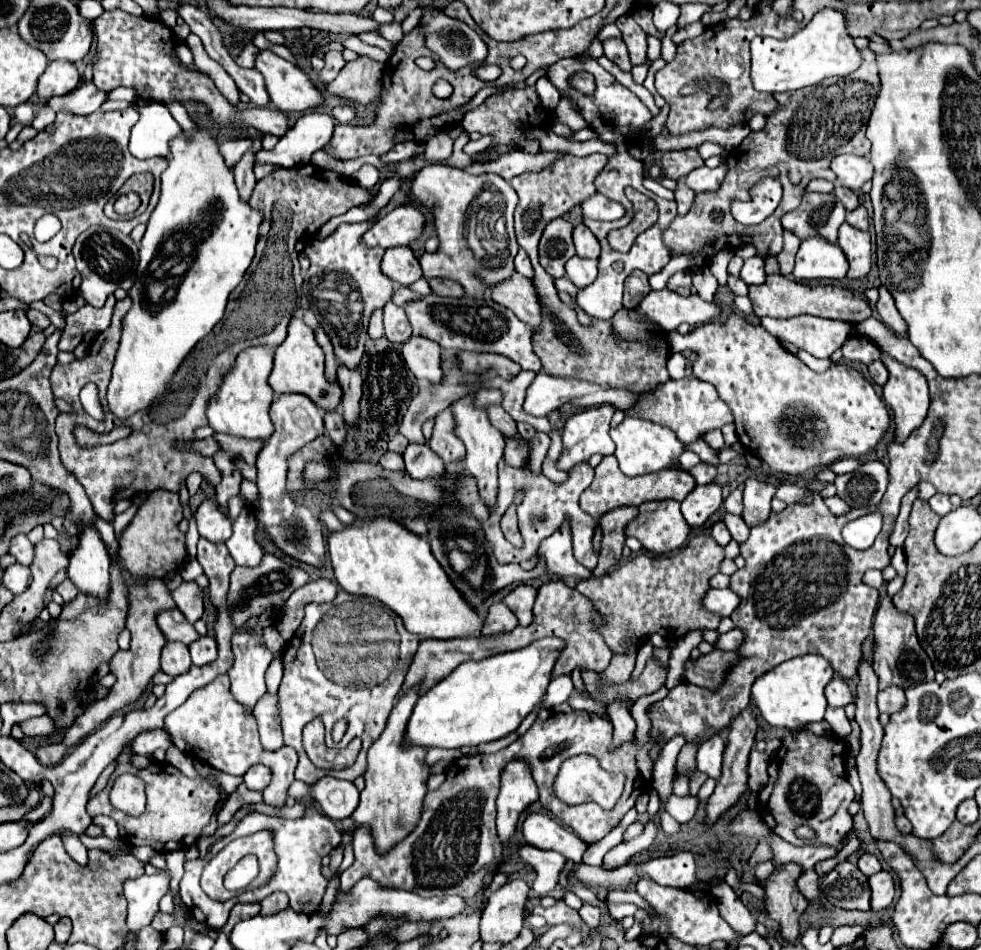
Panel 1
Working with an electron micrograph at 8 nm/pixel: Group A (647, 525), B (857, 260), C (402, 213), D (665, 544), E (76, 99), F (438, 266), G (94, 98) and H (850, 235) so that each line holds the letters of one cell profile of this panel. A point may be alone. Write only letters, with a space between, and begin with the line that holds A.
A D
B H
C
E G
F

